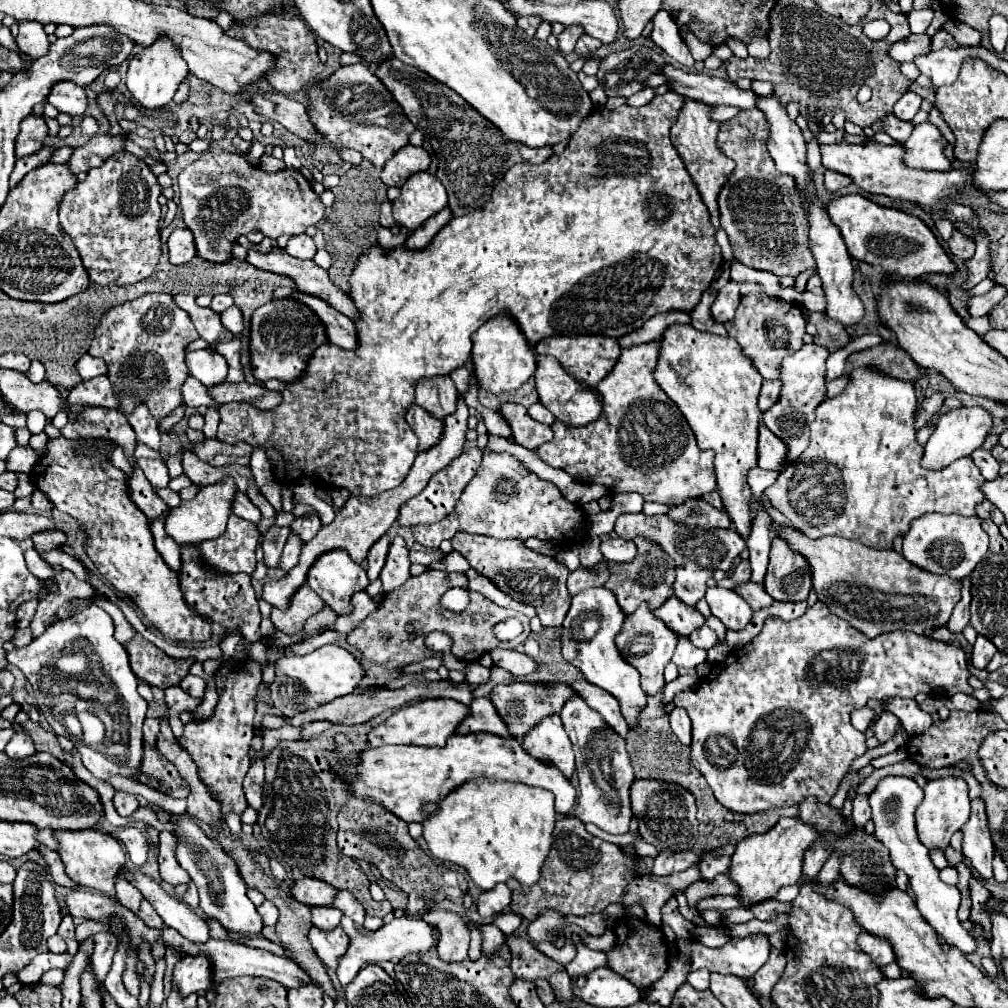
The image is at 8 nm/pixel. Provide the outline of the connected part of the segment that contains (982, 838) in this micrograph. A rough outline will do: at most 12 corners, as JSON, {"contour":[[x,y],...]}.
{"contour":[[971,802],[971,818],[961,828],[963,854],[973,868],[991,878],[993,842],[987,808]]}

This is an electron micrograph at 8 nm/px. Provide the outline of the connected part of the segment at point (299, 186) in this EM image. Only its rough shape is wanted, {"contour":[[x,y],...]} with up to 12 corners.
{"contour":[[215,148],[179,174],[197,254],[227,262],[255,228],[319,224],[325,204],[297,170],[237,168]]}

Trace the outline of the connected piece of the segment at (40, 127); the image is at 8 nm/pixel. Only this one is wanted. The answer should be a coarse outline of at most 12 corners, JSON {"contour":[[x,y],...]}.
{"contour":[[27,116],[15,142],[15,156],[31,156],[43,148],[47,124]]}

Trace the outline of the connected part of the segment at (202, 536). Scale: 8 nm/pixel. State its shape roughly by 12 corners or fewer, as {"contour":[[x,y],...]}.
{"contour":[[231,476],[171,508],[165,530],[177,544],[221,536],[233,514]]}

